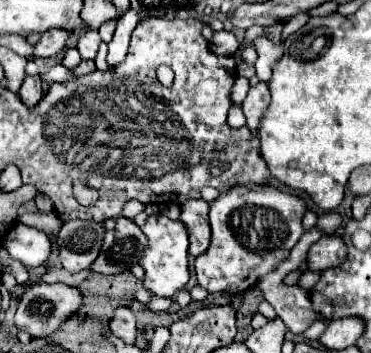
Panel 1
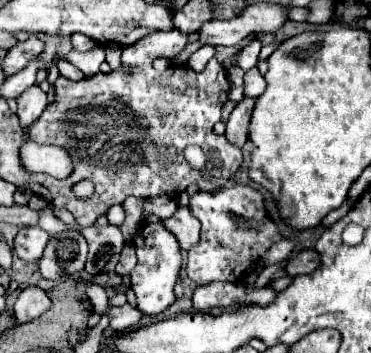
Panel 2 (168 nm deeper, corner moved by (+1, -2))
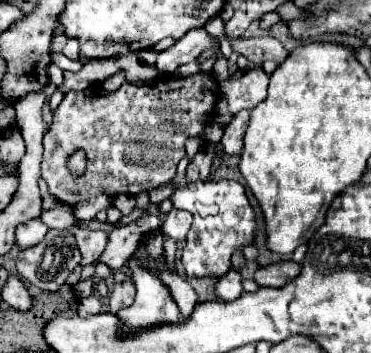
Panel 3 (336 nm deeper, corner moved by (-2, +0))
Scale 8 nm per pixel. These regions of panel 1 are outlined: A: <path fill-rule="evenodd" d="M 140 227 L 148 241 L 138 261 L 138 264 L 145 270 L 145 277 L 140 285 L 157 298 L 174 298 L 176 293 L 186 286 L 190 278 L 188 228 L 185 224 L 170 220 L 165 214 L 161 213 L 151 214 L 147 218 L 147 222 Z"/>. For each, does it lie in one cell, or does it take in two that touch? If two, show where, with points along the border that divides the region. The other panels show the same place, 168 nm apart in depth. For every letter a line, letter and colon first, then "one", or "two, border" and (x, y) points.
A: one

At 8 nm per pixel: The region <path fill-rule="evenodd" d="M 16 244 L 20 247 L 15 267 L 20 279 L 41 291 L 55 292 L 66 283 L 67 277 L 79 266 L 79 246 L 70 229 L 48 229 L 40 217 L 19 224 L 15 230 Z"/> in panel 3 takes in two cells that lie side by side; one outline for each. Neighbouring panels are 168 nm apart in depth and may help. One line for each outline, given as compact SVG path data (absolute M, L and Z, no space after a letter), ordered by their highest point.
M40 217L27 220L24 224L19 224L15 230L16 244L20 249L36 246L47 235L47 232L48 227L43 224Z
M48 229L47 235L39 241L39 244L20 249L15 261L17 273L25 284L33 284L41 291L52 293L66 283L67 277L77 266L79 266L79 246L70 229Z

